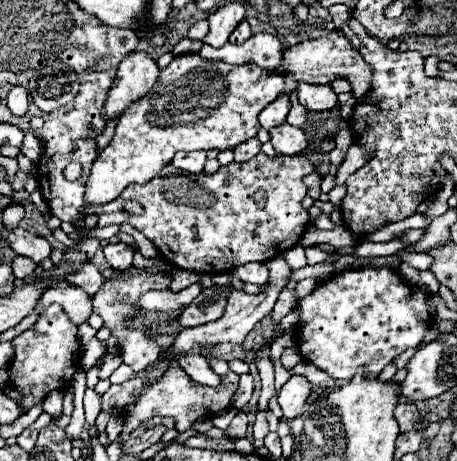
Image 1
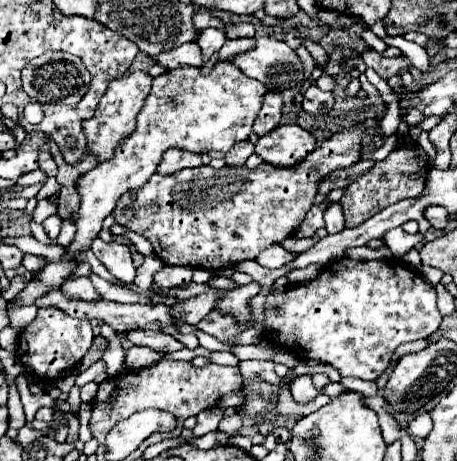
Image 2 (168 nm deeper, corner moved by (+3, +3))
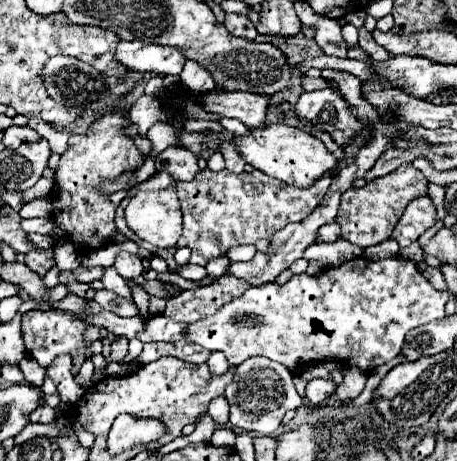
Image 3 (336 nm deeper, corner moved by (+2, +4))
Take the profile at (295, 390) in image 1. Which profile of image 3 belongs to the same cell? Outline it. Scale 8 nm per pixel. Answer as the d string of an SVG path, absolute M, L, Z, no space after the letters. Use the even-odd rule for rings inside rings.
M323 378L311 380L307 384L307 398L311 404L321 404L327 398L331 398L335 394L335 390L337 390L337 384L331 378L329 380L323 380Z

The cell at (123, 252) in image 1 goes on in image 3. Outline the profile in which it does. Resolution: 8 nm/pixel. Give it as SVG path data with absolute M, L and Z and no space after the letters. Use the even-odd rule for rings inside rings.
M121 252L121 254L117 256L115 268L119 270L119 274L121 274L125 280L137 278L137 276L143 272L141 258L139 258L137 254L129 254L129 252Z

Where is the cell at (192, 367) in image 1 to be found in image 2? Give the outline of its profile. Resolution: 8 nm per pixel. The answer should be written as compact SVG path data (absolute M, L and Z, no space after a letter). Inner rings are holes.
M130 331L128 333L128 339L134 343L134 345L144 345L144 347L150 347L150 349L156 349L158 353L174 353L174 351L182 351L184 345L174 339L172 335L168 333L162 333L162 331L154 331L154 333L146 333L146 331Z

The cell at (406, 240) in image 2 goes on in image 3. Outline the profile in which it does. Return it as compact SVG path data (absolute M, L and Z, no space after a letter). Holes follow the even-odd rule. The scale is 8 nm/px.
M419 196L407 204L391 238L397 240L399 246L409 246L433 224L435 224L435 206L429 200L429 196Z

